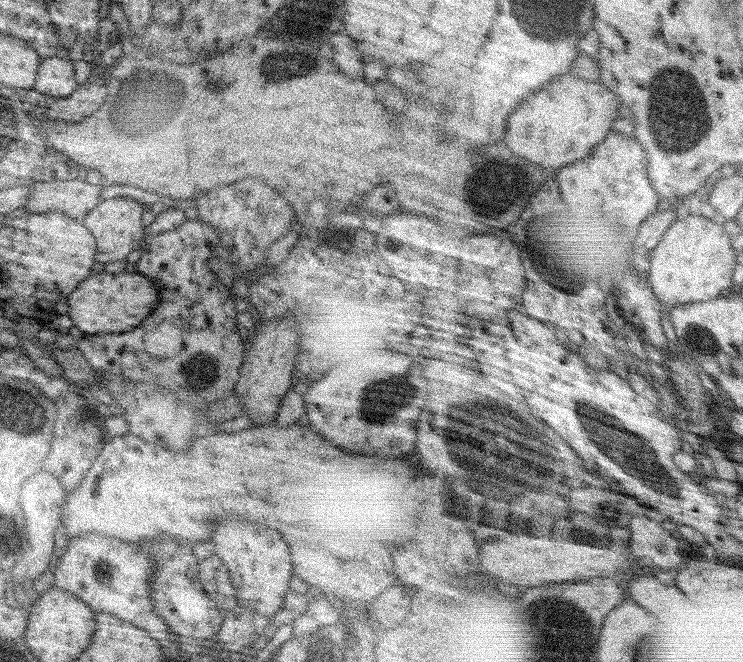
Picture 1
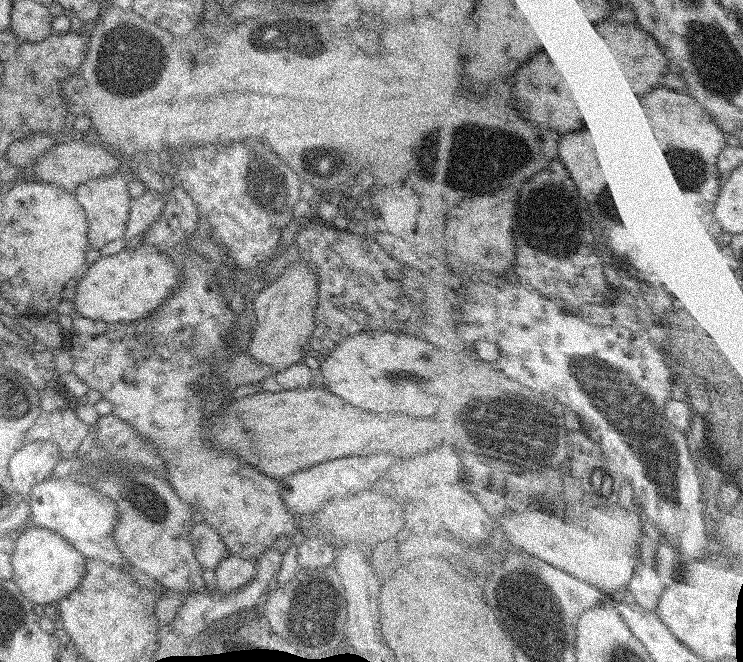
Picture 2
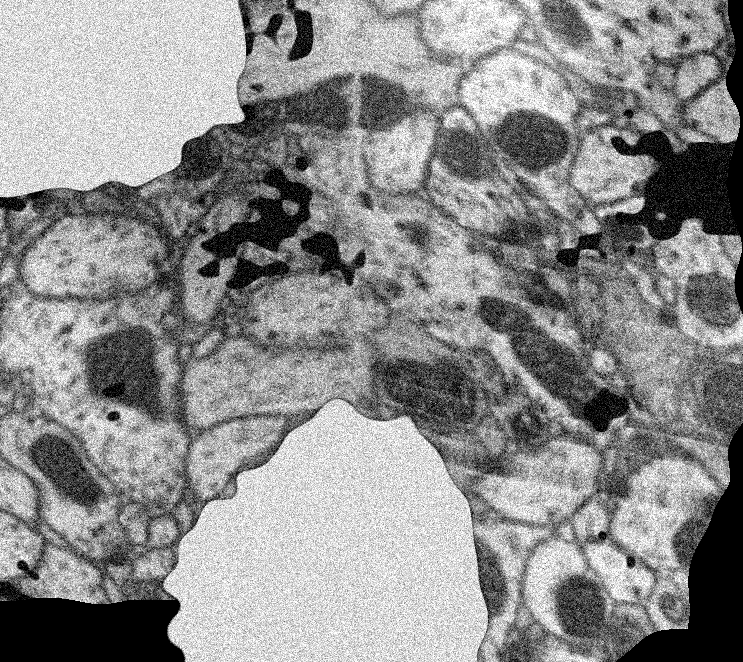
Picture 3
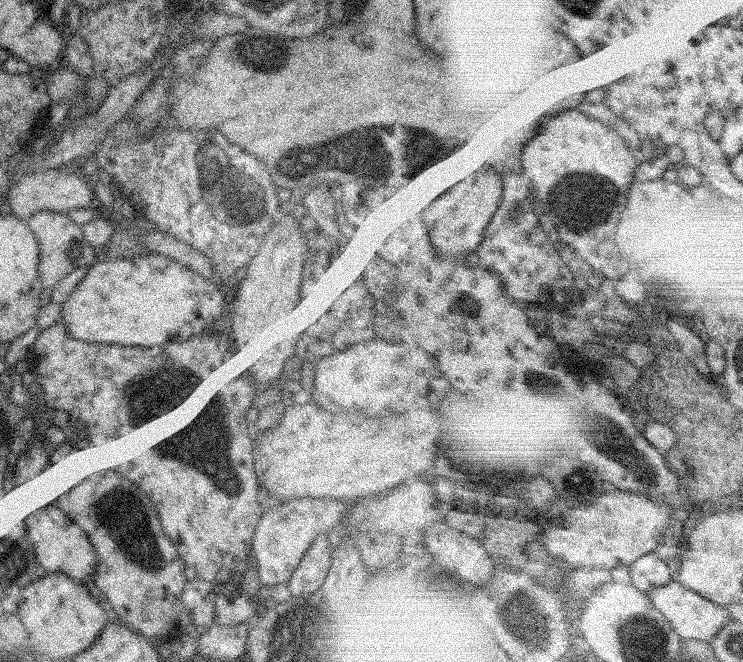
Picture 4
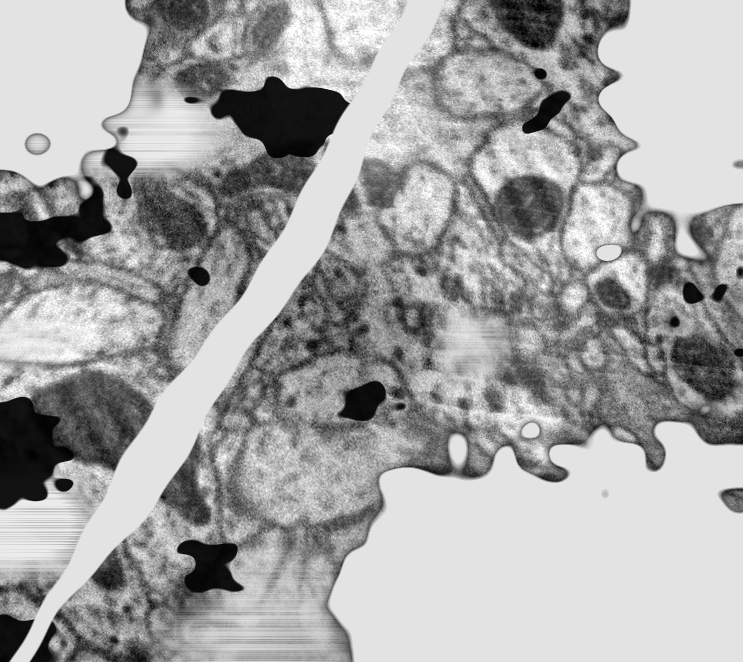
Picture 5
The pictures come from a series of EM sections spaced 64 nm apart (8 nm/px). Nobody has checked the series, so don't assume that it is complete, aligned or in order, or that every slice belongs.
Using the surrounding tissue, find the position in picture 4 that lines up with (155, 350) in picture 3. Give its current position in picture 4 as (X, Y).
(216, 413)

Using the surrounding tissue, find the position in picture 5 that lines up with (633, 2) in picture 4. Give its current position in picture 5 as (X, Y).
(587, 31)

